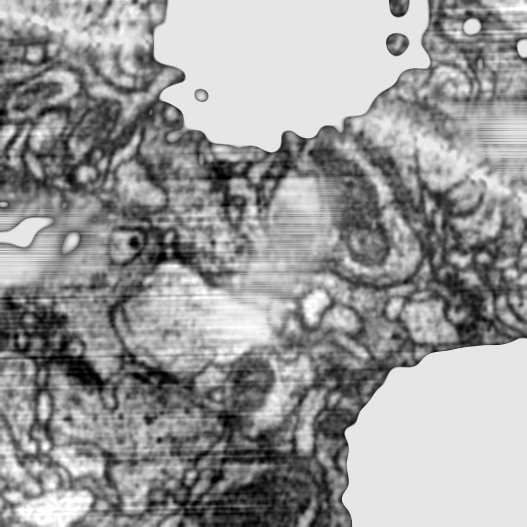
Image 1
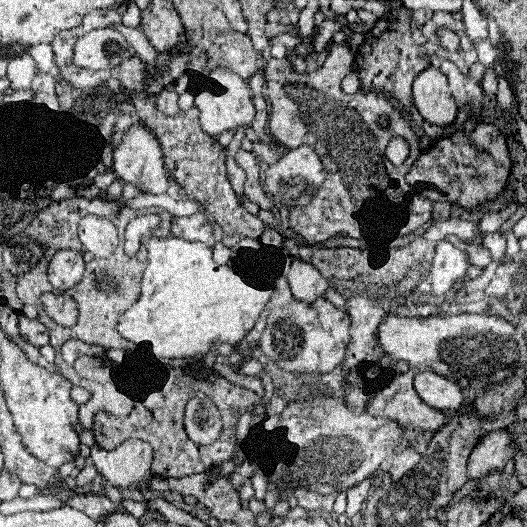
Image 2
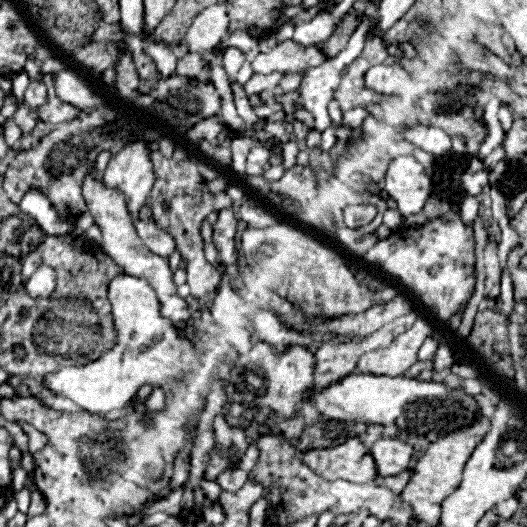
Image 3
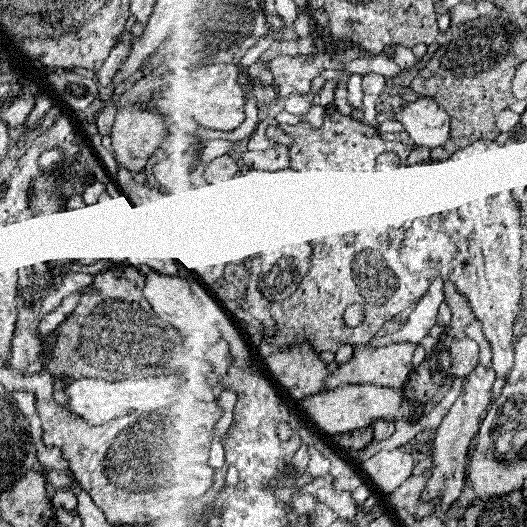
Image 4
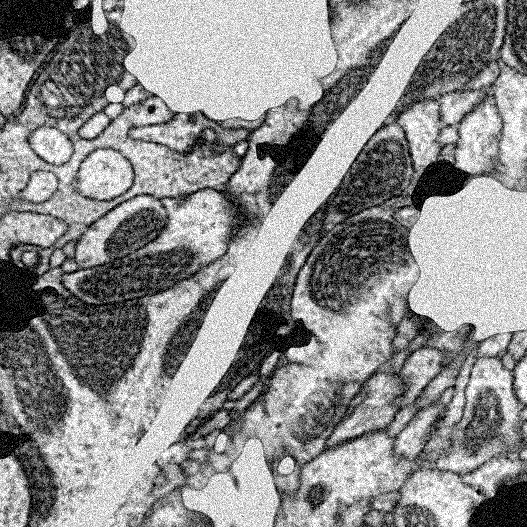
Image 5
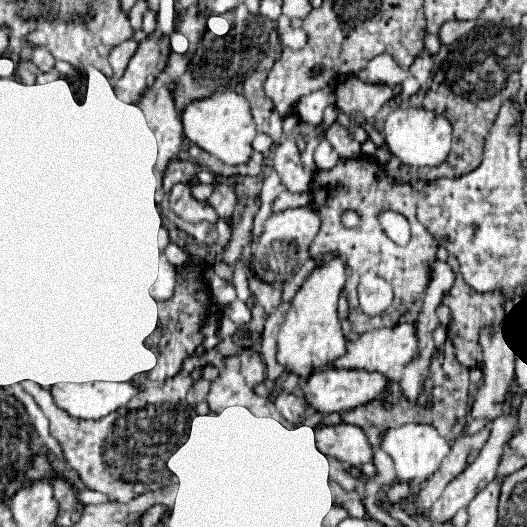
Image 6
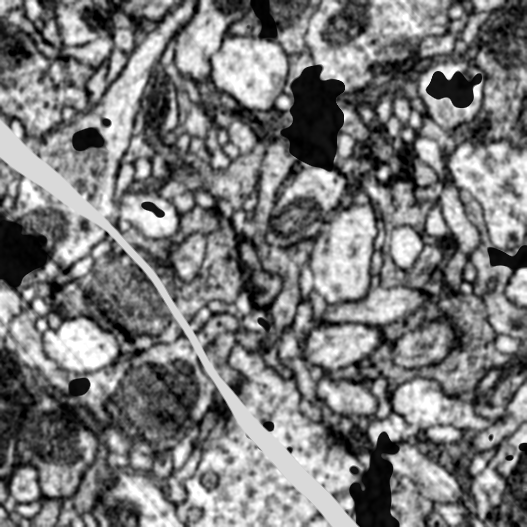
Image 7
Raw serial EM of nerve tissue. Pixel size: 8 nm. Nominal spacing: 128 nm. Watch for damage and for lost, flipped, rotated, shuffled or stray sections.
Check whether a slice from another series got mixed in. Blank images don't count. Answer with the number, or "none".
5

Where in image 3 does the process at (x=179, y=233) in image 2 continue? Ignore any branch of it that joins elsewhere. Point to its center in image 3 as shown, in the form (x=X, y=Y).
(x=119, y=237)

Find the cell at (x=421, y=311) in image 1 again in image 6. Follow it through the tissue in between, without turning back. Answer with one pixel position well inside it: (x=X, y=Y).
(x=380, y=349)

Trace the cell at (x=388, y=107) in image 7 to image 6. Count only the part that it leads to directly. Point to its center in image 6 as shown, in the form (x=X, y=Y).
(x=362, y=102)

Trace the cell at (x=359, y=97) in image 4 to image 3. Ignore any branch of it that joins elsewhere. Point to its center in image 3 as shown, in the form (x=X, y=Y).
(x=329, y=138)

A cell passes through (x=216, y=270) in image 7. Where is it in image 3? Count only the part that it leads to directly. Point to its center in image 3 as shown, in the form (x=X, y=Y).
(x=77, y=328)

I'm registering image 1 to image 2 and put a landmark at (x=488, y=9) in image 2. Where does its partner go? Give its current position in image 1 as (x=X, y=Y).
(x=495, y=74)

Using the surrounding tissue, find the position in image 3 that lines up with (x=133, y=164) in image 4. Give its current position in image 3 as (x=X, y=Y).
(x=131, y=183)

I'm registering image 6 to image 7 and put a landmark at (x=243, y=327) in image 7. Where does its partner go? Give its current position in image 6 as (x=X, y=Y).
(x=228, y=371)

